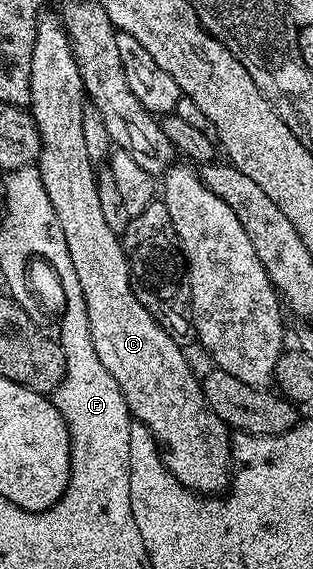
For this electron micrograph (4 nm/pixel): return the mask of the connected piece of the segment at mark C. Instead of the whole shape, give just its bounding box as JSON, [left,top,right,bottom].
[29,16,233,495]

